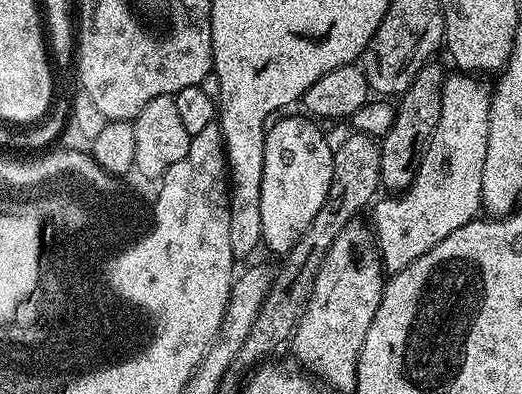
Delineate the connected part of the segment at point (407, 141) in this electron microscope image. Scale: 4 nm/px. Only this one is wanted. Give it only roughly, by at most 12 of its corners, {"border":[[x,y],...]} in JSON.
{"border":[[427,62],[380,138],[381,187],[401,194],[440,122],[448,72]]}

